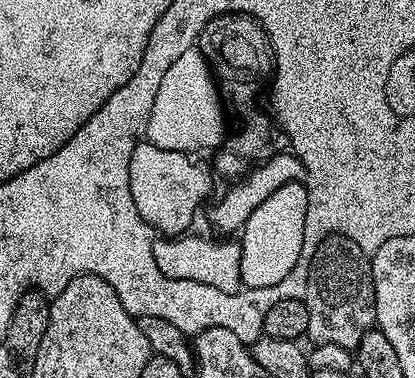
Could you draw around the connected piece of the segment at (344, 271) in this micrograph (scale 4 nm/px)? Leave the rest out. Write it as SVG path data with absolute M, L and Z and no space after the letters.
M329 241L316 255L313 281L309 281L309 290L305 292L311 302L308 340L318 345L335 343L355 351L365 332L374 328L377 320L375 289L369 289L369 265L365 265L362 252L356 253L349 241Z

